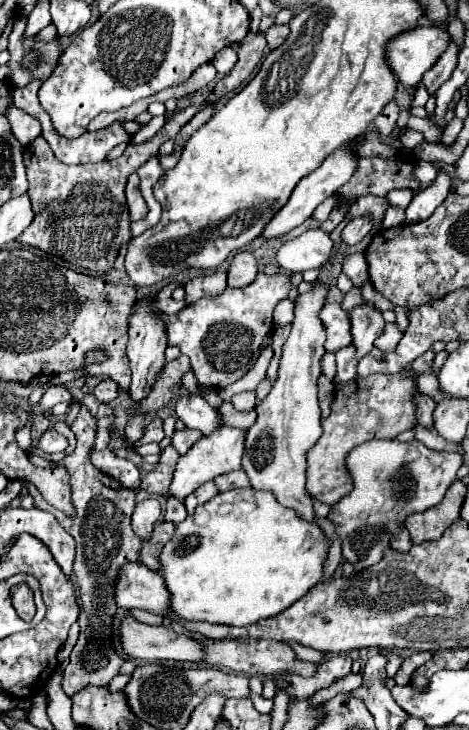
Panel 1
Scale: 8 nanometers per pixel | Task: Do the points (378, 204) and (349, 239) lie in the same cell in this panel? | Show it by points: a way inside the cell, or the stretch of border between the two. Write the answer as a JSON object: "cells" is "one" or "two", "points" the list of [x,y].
{"cells":"two","points":[[350,221],[353,221],[354,219],[357,219],[359,217],[371,218],[371,222],[373,223],[371,232]]}

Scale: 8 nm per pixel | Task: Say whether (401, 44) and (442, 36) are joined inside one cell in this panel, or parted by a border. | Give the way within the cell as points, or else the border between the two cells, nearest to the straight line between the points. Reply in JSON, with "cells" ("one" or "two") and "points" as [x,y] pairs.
{"cells":"one","points":[[441,35]]}

